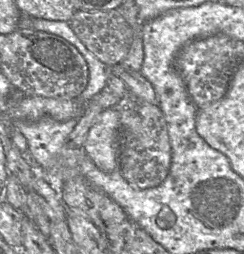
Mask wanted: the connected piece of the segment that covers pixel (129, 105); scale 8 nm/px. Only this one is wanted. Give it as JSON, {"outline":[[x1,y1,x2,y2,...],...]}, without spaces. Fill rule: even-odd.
{"outline":[[131,92,125,94,113,108,119,113,118,170,128,183,139,189,160,185,169,173,172,159,168,126,161,108]]}

